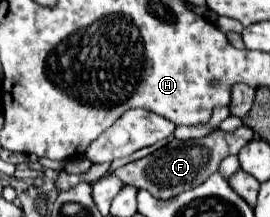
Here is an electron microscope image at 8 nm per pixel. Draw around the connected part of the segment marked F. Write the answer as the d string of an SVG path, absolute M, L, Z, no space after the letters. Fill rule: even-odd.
M241 126L235 132L217 130L199 140L183 140L181 142L181 140L173 138L169 144L165 144L157 152L137 160L137 162L129 162L129 164L113 170L111 174L119 176L119 180L123 180L125 184L149 190L153 196L167 200L167 198L181 194L183 190L191 190L199 184L203 184L219 168L223 158L227 158L229 154L237 154L251 138L253 138L253 130L247 126Z

